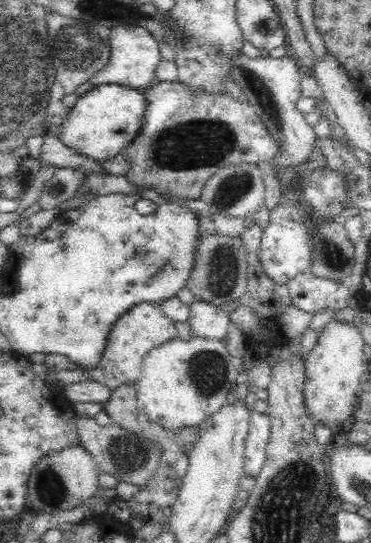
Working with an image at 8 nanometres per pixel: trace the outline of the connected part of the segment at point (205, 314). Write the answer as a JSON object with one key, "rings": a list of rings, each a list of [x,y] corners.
{"rings":[[[194,296],[189,310],[187,322],[193,335],[220,341],[227,334],[230,320],[221,306],[211,305]]]}

